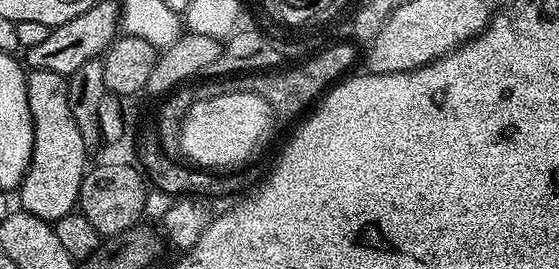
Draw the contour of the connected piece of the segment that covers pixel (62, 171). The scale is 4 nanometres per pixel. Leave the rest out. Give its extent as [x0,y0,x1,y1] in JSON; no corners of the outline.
[18,69,90,222]

